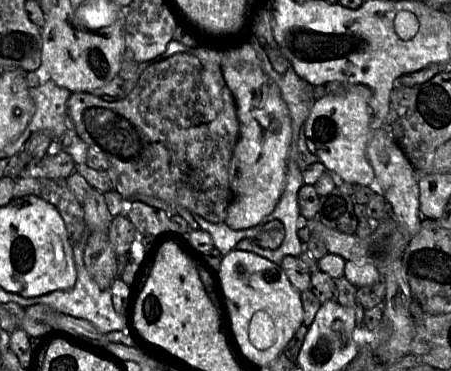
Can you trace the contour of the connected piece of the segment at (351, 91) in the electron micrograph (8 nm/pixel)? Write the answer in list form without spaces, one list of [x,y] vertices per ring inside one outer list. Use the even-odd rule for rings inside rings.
[[[354,84],[347,86],[340,95],[315,100],[305,123],[305,136],[308,149],[320,159],[327,171],[335,172],[352,184],[375,187],[374,171],[366,157],[366,147],[372,133],[371,97],[370,88]]]

